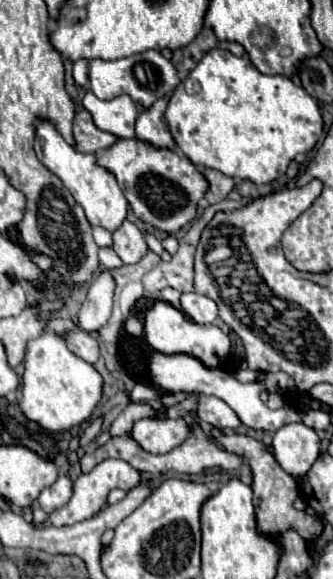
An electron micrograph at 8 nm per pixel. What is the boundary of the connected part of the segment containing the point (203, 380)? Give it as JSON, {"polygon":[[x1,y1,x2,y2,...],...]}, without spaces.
{"polygon":[[153,352,151,356,151,362,149,362,149,372,151,372,151,378,157,386,161,386,163,390,167,392,195,392,195,394,205,394,205,396,215,396,219,400,223,400,225,404,229,404,233,408,233,412,239,416,239,420,253,428,253,430,263,430,263,432,275,432,279,430,281,426,285,424,293,424,293,422,303,422,301,414,291,408,291,406,283,406,283,408,277,408,277,410,271,410,265,402,261,402,259,394,261,394,261,388,257,382,239,382,233,374,221,370,221,368,205,368,203,362,199,362,197,358,193,356,187,356,187,354,173,354,173,356,167,356,167,354,159,354,159,352]]}

